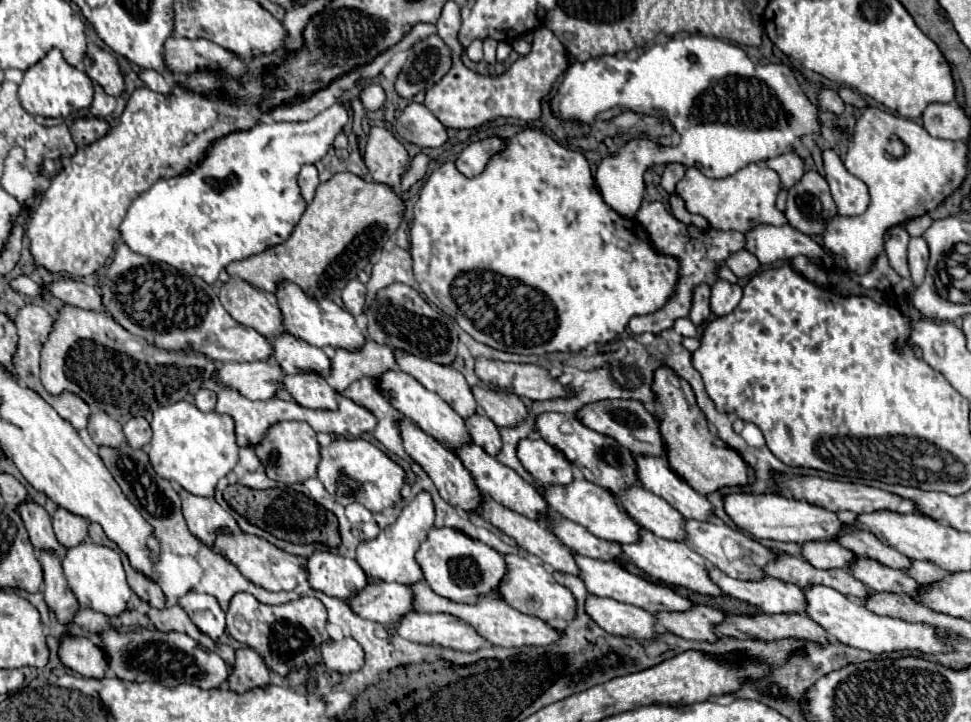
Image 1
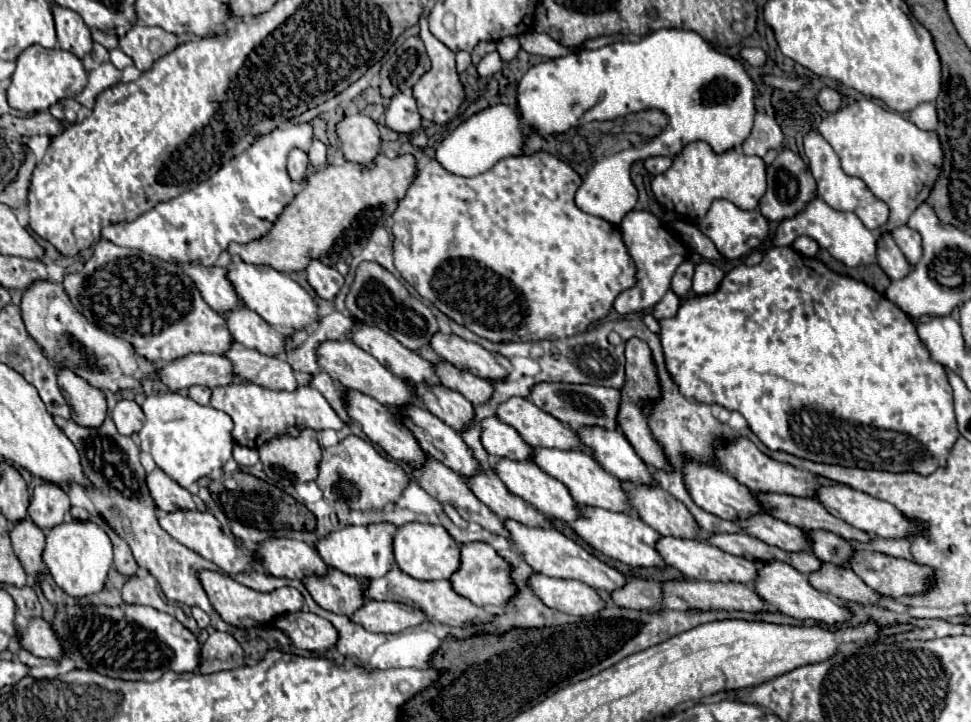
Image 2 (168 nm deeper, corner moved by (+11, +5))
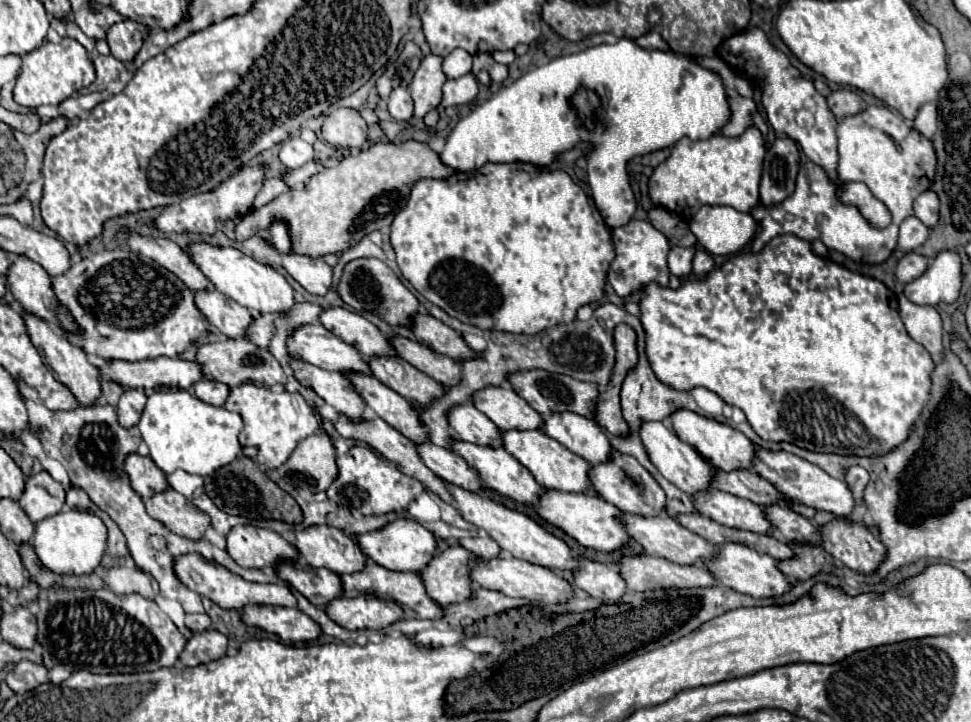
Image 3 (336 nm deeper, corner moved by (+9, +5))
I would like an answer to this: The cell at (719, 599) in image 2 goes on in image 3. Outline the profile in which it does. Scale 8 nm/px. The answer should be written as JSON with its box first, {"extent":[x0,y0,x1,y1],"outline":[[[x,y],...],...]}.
{"extent":[616,555,714,591],"outline":[[[636,555],[620,557],[616,563],[618,573],[632,591],[648,591],[660,587],[710,587],[714,577],[698,565],[678,565],[664,557]]]}

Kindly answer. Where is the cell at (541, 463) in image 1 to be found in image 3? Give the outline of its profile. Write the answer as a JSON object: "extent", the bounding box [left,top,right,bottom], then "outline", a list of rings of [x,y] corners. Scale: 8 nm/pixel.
{"extent":[446,403,502,447],"outline":[[[472,403],[454,405],[446,411],[446,421],[450,429],[460,435],[462,441],[478,443],[478,445],[490,445],[490,447],[502,447],[500,431],[498,427]]]}

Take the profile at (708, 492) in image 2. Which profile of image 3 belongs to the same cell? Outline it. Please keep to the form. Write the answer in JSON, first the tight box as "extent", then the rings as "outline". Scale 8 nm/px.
{"extent":[640,421,712,495],"outline":[[[660,421],[642,423],[640,425],[640,439],[642,439],[642,445],[644,445],[644,449],[646,449],[648,459],[652,461],[652,465],[670,483],[674,483],[678,489],[682,489],[688,495],[694,495],[696,491],[710,489],[710,479],[712,479],[712,467],[710,467],[710,463],[694,447],[686,445],[670,429],[666,429],[664,423],[660,423]]]}

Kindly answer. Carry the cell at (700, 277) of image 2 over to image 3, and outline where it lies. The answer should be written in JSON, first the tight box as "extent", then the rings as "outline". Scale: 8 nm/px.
{"extent":[692,249,714,277],"outline":[[[698,249],[694,253],[694,259],[692,259],[692,271],[696,277],[704,277],[706,273],[710,273],[714,269],[714,259],[710,253],[706,253],[704,249]]]}

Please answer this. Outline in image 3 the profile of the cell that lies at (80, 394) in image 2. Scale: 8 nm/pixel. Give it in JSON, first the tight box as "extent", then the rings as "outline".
{"extent":[22,311,100,405],"outline":[[[22,311],[22,319],[24,319],[24,325],[26,325],[26,331],[30,333],[30,339],[32,339],[34,347],[40,351],[46,365],[52,369],[54,377],[58,381],[62,381],[74,393],[74,397],[78,399],[80,405],[96,403],[96,399],[100,397],[100,377],[98,377],[98,369],[88,361],[86,353],[80,347],[74,347],[72,343],[68,343],[50,323],[42,321],[40,317],[34,317],[32,313]]]}

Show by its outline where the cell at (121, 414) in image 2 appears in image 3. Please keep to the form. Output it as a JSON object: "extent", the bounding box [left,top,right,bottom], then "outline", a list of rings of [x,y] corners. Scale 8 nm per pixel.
{"extent":[118,389,146,427],"outline":[[[126,389],[118,401],[118,421],[122,427],[132,427],[138,423],[142,409],[146,405],[146,395],[142,389]]]}

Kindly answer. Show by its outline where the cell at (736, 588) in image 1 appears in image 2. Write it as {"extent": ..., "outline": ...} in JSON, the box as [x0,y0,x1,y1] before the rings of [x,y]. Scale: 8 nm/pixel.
{"extent":[658,537,760,585],"outline":[[[662,537],[658,541],[658,551],[670,567],[676,567],[688,579],[696,579],[696,581],[736,581],[736,583],[742,583],[742,585],[754,585],[756,577],[758,577],[758,569],[760,569],[758,561],[728,555],[722,549],[718,549],[710,543],[702,543],[702,541]]]}

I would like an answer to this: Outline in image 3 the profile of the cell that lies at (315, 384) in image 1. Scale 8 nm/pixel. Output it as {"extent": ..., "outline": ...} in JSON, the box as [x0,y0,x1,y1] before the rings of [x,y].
{"extent":[196,339,286,387],"outline":[[[226,339],[226,341],[204,343],[196,351],[196,361],[202,365],[202,373],[206,373],[206,379],[220,381],[230,387],[242,385],[242,383],[254,383],[262,387],[274,387],[274,385],[286,383],[286,375],[280,363],[274,359],[274,355],[268,349],[260,349],[246,339]]]}

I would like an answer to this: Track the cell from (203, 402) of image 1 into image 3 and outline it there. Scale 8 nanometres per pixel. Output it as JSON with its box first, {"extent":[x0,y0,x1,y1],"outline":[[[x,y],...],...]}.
{"extent":[194,379,230,407],"outline":[[[206,379],[196,381],[194,391],[196,391],[198,399],[202,399],[204,403],[210,403],[210,405],[216,405],[216,407],[222,407],[226,403],[226,397],[230,395],[228,385],[218,383],[218,381],[206,381]]]}

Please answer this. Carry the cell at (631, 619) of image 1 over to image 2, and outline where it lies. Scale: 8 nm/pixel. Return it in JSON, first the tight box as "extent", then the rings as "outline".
{"extent":[530,573,606,617],"outline":[[[536,573],[530,579],[530,587],[534,593],[552,609],[558,609],[568,615],[590,617],[600,613],[606,607],[606,601],[582,581],[572,579],[554,579],[542,573]]]}

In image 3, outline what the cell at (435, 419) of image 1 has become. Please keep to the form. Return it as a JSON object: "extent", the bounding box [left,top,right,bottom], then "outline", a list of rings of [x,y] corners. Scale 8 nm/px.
{"extent":[286,323,372,375],"outline":[[[320,323],[294,329],[286,341],[286,347],[292,357],[300,357],[302,361],[308,361],[326,371],[360,371],[372,375],[362,355],[352,345],[346,345],[342,339],[334,337]]]}

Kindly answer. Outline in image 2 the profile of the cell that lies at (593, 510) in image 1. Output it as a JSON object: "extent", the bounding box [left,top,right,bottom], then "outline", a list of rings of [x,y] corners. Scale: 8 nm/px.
{"extent":[496,459,580,523],"outline":[[[498,459],[496,461],[496,473],[504,481],[504,485],[510,489],[510,493],[522,497],[526,503],[534,505],[542,513],[546,513],[554,519],[566,521],[566,523],[576,521],[576,513],[580,513],[580,507],[574,501],[574,497],[568,493],[568,487],[560,485],[560,481],[556,481],[554,477],[548,477],[548,473],[544,473],[542,469],[536,469],[536,465],[532,465],[532,461]]]}

